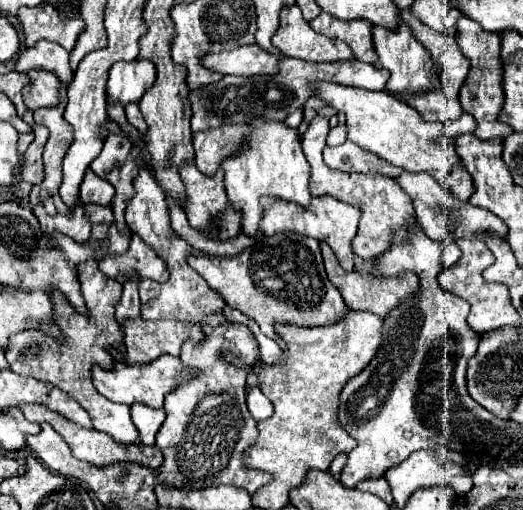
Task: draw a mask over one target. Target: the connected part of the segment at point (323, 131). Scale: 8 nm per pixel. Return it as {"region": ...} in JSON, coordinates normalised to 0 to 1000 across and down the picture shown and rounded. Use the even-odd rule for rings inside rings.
{"region":[[[602,229],[579,265],[579,300],[595,324],[595,355],[591,355],[591,375],[595,382],[633,382],[648,394],[675,398],[690,406],[690,433],[686,433],[686,453],[683,465],[675,469],[675,496],[686,500],[690,508],[713,508],[728,500],[728,492],[740,484],[748,469],[748,445],[771,441],[778,429],[790,425],[790,398],[782,382],[748,351],[732,343],[694,343],[694,339],[652,339],[641,331],[629,331],[618,320],[614,296],[621,288],[621,273],[629,261],[629,237],[618,229]]]}

